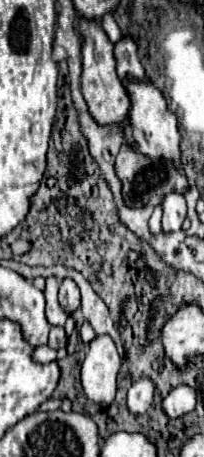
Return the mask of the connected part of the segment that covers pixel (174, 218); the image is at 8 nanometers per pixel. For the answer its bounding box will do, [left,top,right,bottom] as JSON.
[163,193,187,231]

